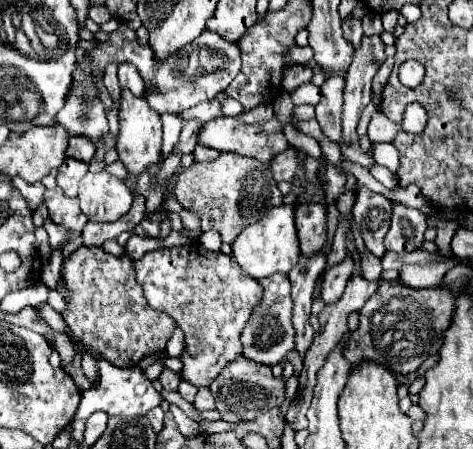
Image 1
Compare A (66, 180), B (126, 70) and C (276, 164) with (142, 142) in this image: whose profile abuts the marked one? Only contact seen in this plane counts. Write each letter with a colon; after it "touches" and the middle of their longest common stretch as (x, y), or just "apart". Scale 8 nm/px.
A: apart
B: touches (132, 93)
C: apart

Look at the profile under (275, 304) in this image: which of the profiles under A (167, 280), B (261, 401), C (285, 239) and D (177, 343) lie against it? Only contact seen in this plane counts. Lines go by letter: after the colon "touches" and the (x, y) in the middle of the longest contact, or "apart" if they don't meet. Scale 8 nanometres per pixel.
A: touches (250, 316)
B: touches (255, 361)
C: touches (272, 275)
D: apart

